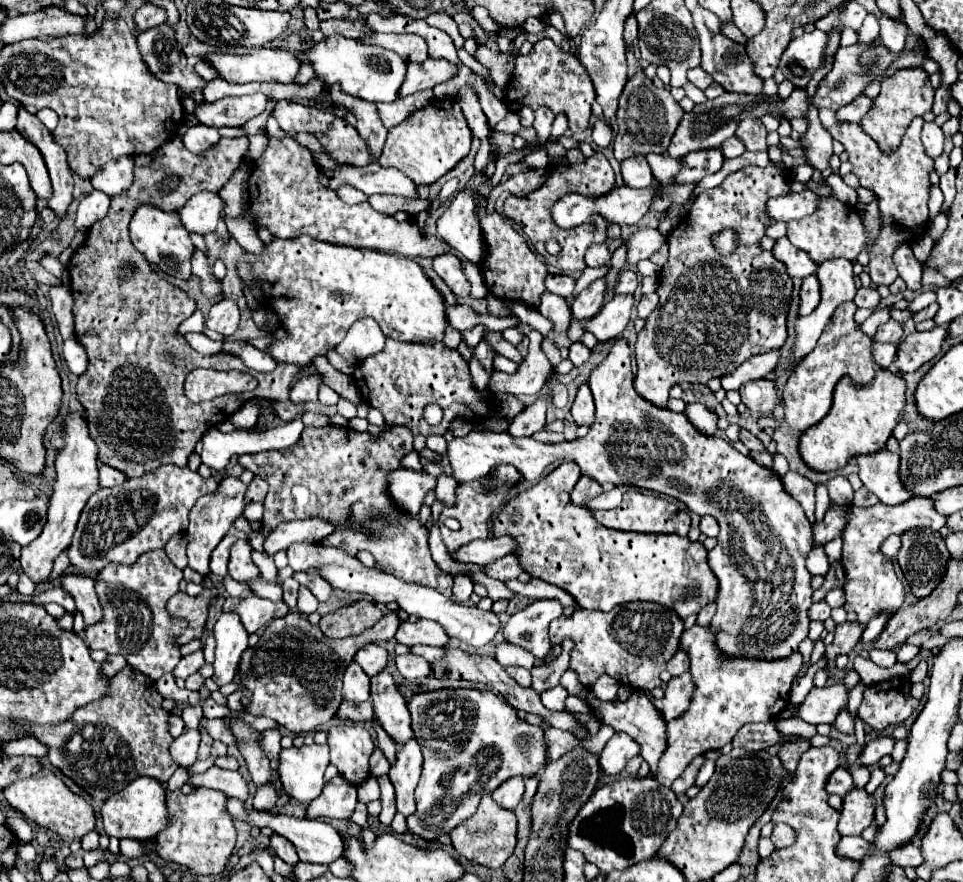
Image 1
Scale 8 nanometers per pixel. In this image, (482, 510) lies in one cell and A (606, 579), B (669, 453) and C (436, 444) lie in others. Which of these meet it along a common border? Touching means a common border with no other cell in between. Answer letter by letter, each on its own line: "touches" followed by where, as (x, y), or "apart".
A: touches (496, 512)
B: touches (473, 480)
C: apart

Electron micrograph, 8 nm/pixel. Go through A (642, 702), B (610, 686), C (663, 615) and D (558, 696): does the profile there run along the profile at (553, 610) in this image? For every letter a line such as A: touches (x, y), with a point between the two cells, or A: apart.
A: apart
B: apart
C: touches (548, 628)
D: apart

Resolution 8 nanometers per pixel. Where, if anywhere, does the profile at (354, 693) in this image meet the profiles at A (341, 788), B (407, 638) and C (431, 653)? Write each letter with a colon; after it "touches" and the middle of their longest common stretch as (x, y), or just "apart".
A: apart
B: apart
C: apart

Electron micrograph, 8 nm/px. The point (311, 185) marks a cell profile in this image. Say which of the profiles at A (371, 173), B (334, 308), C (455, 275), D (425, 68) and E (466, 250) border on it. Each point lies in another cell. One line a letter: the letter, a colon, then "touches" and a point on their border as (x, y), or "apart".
A: touches (322, 186)
B: touches (344, 245)
C: touches (443, 255)
D: apart
E: touches (445, 242)

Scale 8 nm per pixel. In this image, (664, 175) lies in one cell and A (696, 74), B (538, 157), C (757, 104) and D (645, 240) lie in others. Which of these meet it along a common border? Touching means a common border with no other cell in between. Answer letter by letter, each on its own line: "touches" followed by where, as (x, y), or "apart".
A: apart
B: apart
C: touches (672, 156)
D: apart

